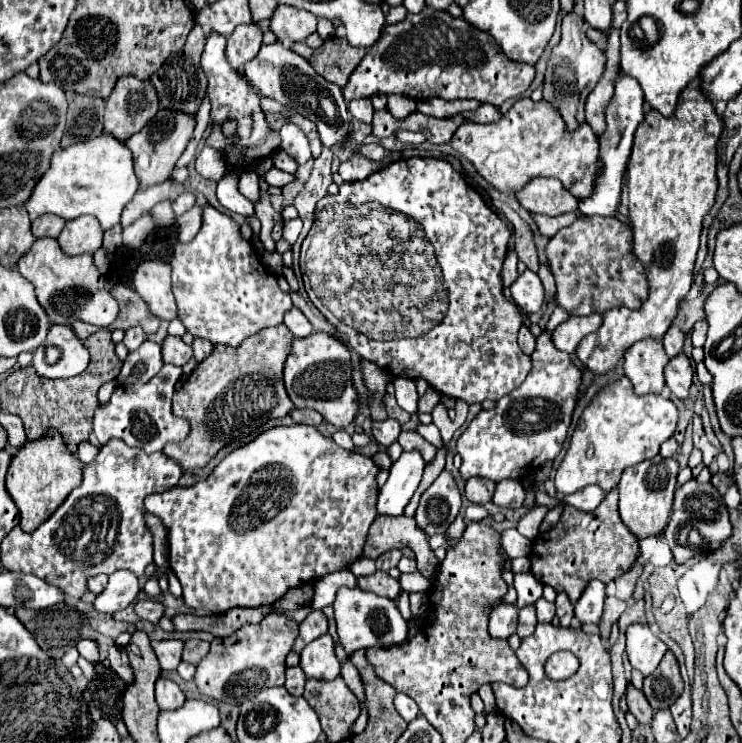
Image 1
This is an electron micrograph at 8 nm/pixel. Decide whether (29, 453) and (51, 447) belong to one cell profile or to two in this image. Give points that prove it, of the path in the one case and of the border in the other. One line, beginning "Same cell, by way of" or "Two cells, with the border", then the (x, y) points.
Same cell, by way of (38, 448)

